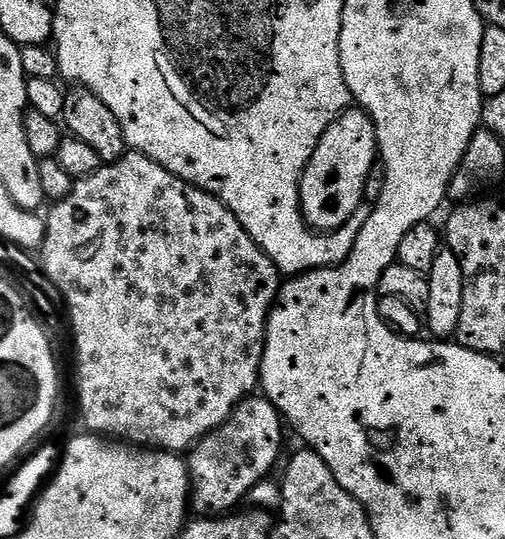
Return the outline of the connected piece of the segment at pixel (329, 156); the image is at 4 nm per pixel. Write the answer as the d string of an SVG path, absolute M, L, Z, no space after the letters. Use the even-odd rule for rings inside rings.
M345 109L339 117L322 133L318 145L308 158L308 167L300 179L300 209L309 227L317 232L336 231L350 221L354 212L361 210L365 202L364 186L370 169L378 161L376 149L376 126L370 121L366 112L359 109Z

